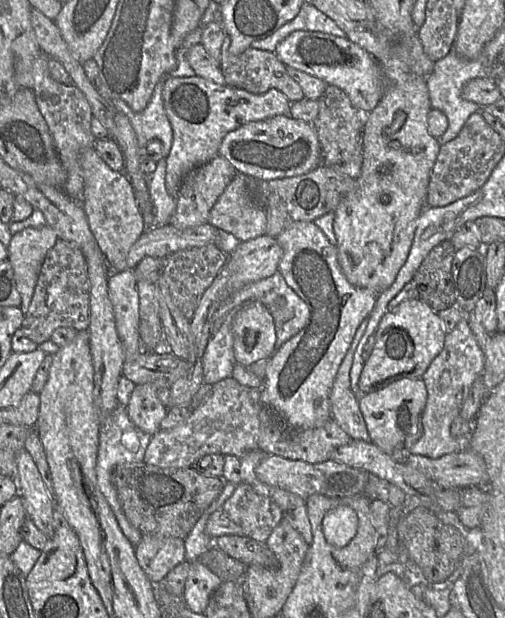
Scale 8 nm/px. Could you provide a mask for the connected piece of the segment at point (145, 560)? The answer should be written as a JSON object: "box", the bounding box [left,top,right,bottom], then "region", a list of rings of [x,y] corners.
{"box":[135,536,186,583],"region":[[[143,536],[135,554],[149,580],[163,583],[167,573],[186,559],[185,539]]]}

